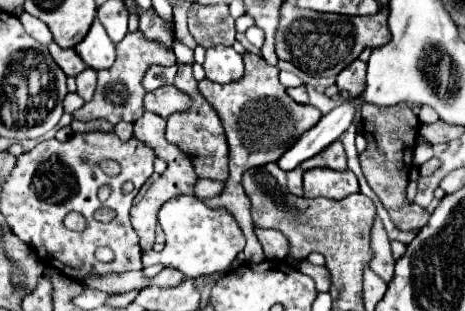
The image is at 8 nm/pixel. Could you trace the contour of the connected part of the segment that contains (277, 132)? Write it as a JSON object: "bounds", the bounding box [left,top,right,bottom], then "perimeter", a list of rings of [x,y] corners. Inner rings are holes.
{"bounds":[199,54,321,262],"perimeter":[[[243,54],[243,60],[245,60],[245,76],[241,80],[235,80],[231,84],[215,84],[205,78],[199,82],[199,92],[205,96],[207,102],[211,102],[211,106],[217,110],[217,114],[223,122],[227,142],[229,142],[229,152],[231,152],[231,174],[229,174],[227,186],[223,188],[223,192],[219,196],[207,198],[205,204],[209,208],[225,208],[227,212],[231,212],[231,216],[235,216],[235,220],[239,222],[239,226],[247,238],[247,246],[243,250],[245,260],[261,262],[265,256],[263,256],[263,248],[261,248],[259,240],[253,232],[251,202],[249,202],[249,196],[243,192],[241,178],[243,178],[245,170],[249,170],[249,168],[277,162],[281,158],[281,154],[287,148],[291,148],[291,144],[295,144],[297,136],[301,136],[303,132],[307,132],[309,128],[313,128],[319,122],[321,112],[309,104],[303,106],[303,104],[297,104],[293,98],[289,98],[283,84],[279,82],[277,66],[269,66],[257,54]]]}

